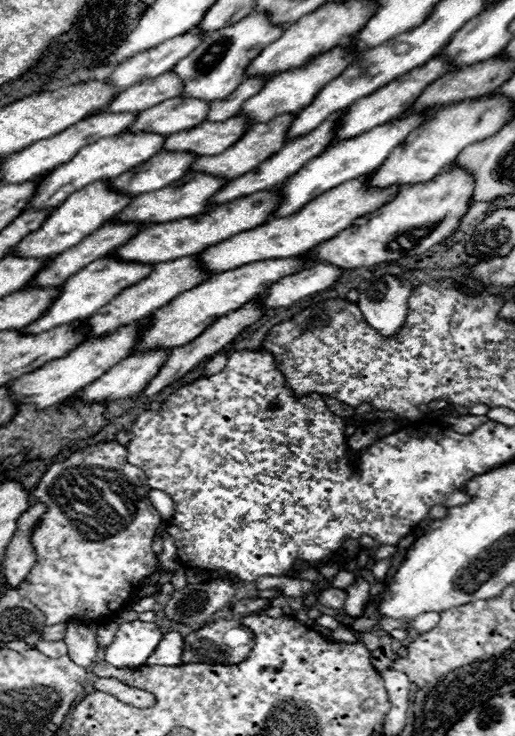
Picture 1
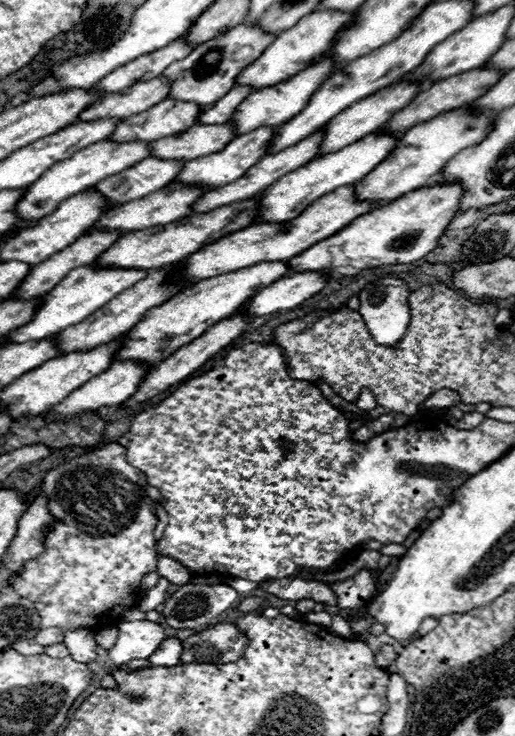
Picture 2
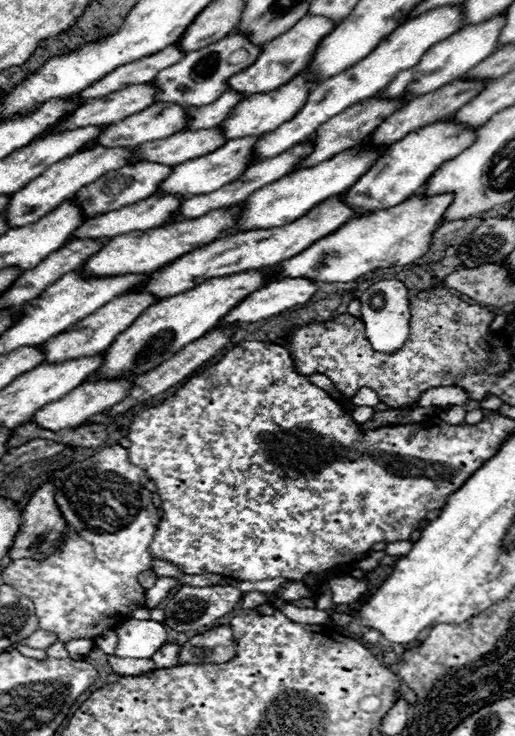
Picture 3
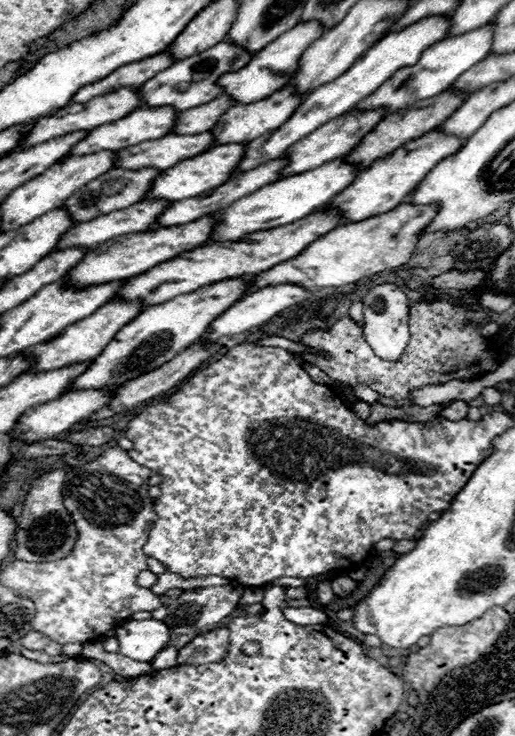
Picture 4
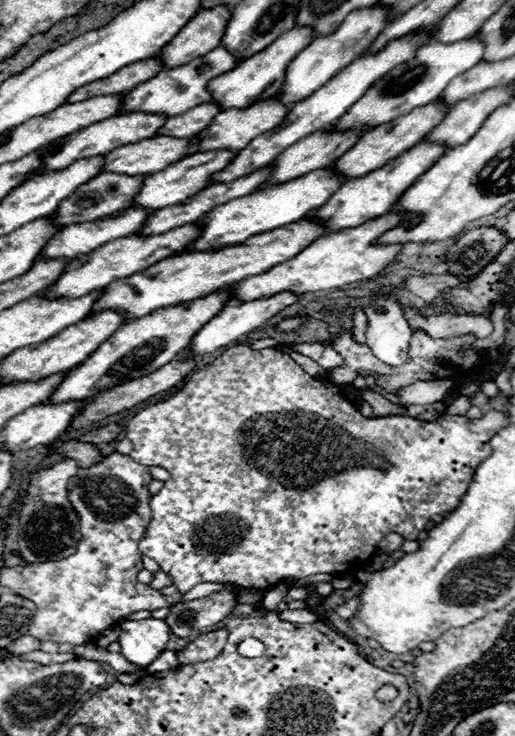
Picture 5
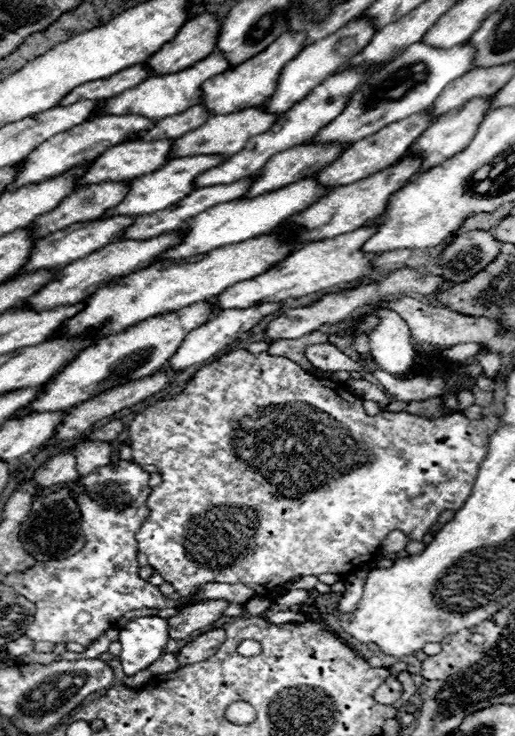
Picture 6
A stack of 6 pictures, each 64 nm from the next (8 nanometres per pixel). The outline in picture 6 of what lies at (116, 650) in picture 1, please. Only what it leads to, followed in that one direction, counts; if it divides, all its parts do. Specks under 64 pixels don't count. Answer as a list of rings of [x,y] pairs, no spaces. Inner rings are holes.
[[[160,616],[134,618],[120,630],[120,662],[126,676],[148,668],[158,660],[168,642],[168,622]]]

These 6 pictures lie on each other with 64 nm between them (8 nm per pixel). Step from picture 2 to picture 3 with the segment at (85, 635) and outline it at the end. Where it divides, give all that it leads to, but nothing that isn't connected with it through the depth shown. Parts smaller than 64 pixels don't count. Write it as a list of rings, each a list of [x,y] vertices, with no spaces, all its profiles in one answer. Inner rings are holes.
[[[70,640],[70,642],[66,642],[64,646],[66,646],[66,650],[68,650],[68,656],[70,656],[70,658],[84,660],[84,658],[90,654],[90,650],[92,650],[92,646],[94,646],[94,642],[92,642],[92,640]]]

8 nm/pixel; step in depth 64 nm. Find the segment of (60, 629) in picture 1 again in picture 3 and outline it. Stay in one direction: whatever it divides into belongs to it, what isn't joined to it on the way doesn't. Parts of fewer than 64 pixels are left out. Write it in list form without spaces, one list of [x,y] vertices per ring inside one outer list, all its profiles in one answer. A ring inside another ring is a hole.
[[[36,630],[34,634],[30,634],[26,640],[22,640],[22,644],[26,644],[26,646],[30,646],[30,648],[48,648],[50,644],[54,644],[56,642],[56,638],[54,638],[54,634],[50,634],[50,632],[44,632],[44,630]]]

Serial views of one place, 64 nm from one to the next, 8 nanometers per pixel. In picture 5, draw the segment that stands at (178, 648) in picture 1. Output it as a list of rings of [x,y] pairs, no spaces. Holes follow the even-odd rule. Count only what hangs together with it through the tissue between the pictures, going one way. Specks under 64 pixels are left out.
[[[164,650],[164,652],[156,658],[156,662],[150,664],[146,670],[148,670],[150,674],[154,674],[154,672],[172,670],[172,668],[176,668],[176,666],[180,666],[178,660],[176,660],[176,652],[174,652],[174,650]]]

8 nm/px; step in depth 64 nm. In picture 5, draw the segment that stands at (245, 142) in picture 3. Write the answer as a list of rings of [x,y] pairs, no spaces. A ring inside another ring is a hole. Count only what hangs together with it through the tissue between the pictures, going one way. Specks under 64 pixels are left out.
[[[214,150],[210,154],[192,154],[182,158],[180,162],[174,162],[174,166],[168,166],[166,170],[160,170],[158,174],[150,174],[148,178],[144,178],[138,196],[134,196],[132,206],[130,208],[144,208],[144,210],[160,210],[166,206],[174,206],[178,202],[184,202],[186,198],[194,196],[196,192],[200,192],[202,188],[210,186],[210,176],[222,168],[226,168],[236,154],[230,154],[230,150]]]

